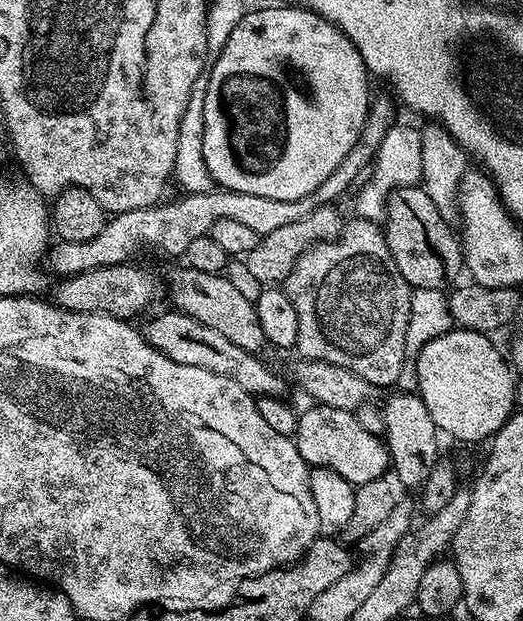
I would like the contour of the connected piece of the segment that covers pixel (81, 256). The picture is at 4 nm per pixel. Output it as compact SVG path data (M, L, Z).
M376 96L368 108L367 119L358 135L357 141L349 153L342 158L341 164L333 174L322 182L311 194L293 201L277 201L276 198L260 197L256 194L237 193L226 189L214 189L203 193L184 194L175 201L158 203L154 207L121 211L108 218L101 233L90 241L65 242L58 240L49 248L45 256L48 270L59 277L76 275L93 268L128 262L135 256L135 249L150 246L169 255L186 254L190 242L210 232L217 220L229 219L239 221L259 236L265 236L293 221L303 220L311 216L313 210L334 204L359 177L372 166L376 150L380 147L385 135L394 128L394 100L388 96Z

